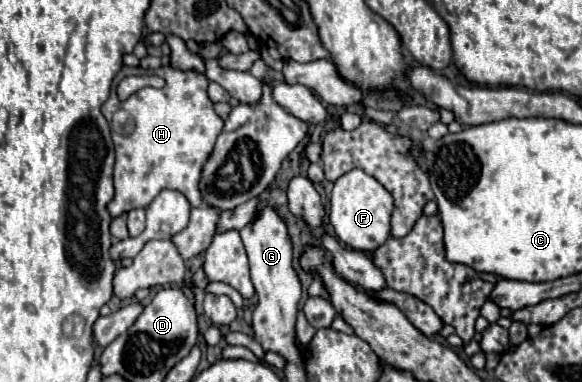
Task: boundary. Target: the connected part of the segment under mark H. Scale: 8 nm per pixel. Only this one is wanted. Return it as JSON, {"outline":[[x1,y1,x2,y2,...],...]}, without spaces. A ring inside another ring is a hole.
{"outline":[[122,67,122,71,112,81,110,99,102,105,102,113,110,123,110,131,116,145,116,167,114,167,114,187,116,197,108,205,112,217,122,215,122,211,130,211,136,207,148,207,150,201,162,191,162,189,176,189,180,191,192,207,200,207,200,169,204,167,204,161,208,159,208,153,212,153,212,145,216,143,216,137,220,135,224,121,216,115,214,103,206,95,208,79,196,71,180,71,174,67,160,67,156,71,146,71,142,67],[128,75,158,75,166,81,162,89,154,87,142,87,134,95,130,95,126,101,120,101,116,95,118,83]]}

